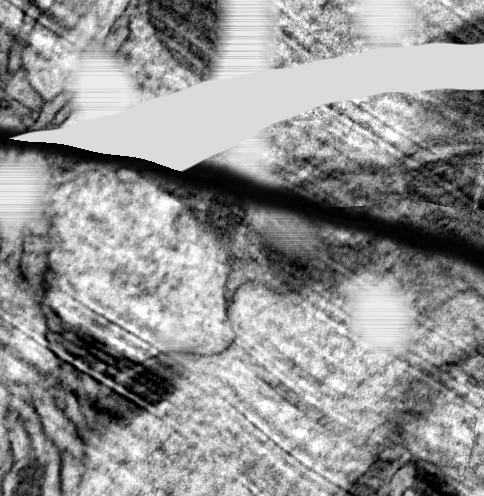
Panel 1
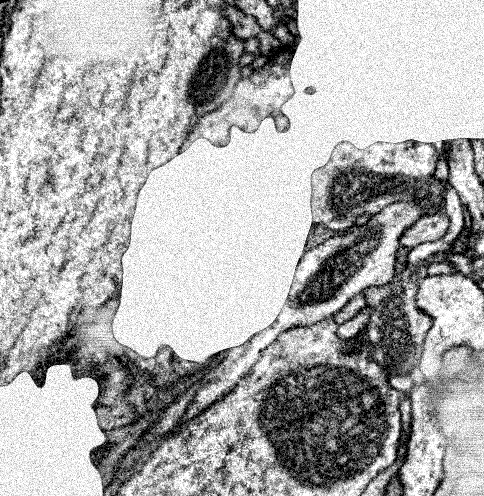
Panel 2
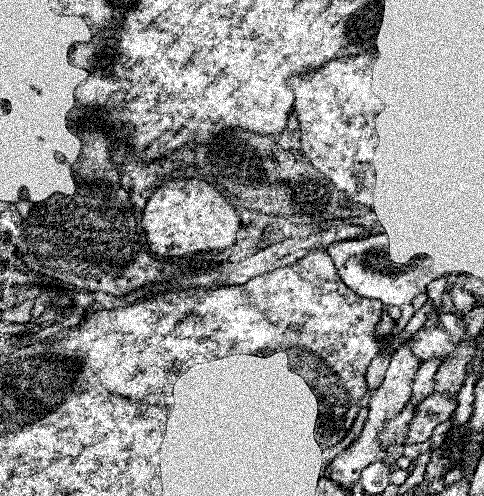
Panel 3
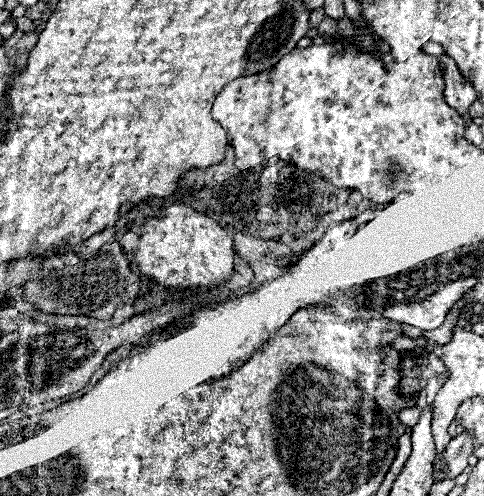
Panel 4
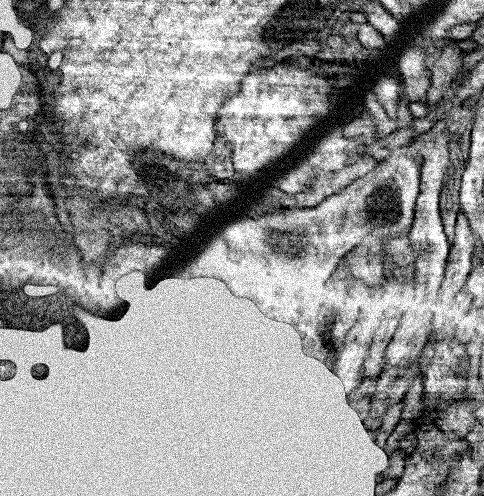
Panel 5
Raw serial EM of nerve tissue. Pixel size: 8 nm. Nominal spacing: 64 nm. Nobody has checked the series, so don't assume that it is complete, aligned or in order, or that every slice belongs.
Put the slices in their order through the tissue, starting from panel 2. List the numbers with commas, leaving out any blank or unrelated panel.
2, 4, 1, 3, 5

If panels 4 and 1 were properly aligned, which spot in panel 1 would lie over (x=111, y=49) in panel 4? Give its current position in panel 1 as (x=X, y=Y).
(x=312, y=436)

